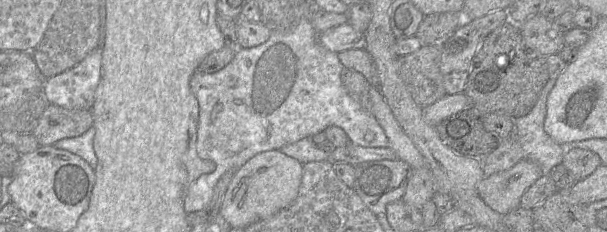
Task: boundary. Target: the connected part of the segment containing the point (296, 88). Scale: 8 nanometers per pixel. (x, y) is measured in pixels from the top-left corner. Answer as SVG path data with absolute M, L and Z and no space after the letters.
M298 16L294 27L287 31L272 31L269 39L258 46L238 48L232 61L214 73L196 71L190 79L190 89L199 104L196 150L201 160L212 161L215 169L193 181L184 196L184 210L200 212L208 209L215 187L228 171L236 171L255 155L279 150L287 144L325 131L329 126L342 128L350 144L361 147L389 147L389 140L369 111L354 100L344 88L341 73L345 68L338 54L323 47L317 39L310 16Z

